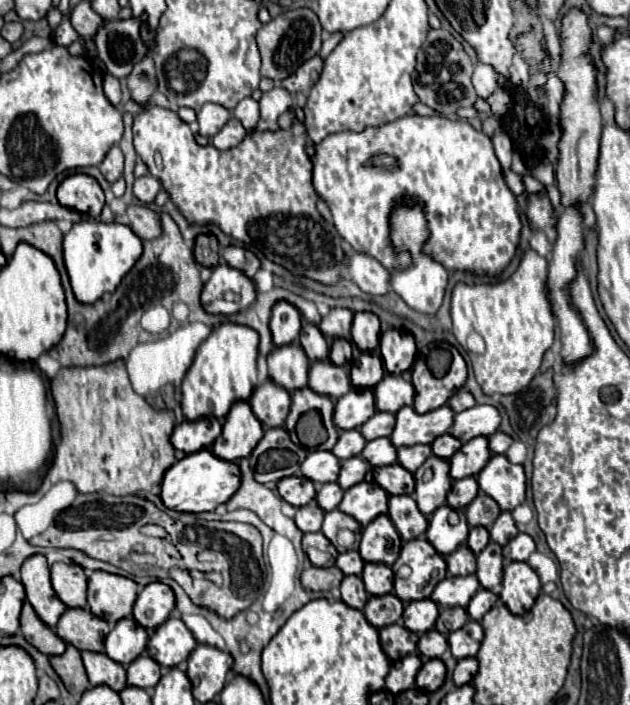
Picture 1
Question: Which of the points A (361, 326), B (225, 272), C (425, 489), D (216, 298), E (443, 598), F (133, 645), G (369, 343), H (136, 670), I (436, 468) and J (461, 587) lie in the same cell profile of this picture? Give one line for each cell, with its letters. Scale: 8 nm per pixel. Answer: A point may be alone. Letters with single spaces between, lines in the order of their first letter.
A G
B D
C I
E J
F
H

